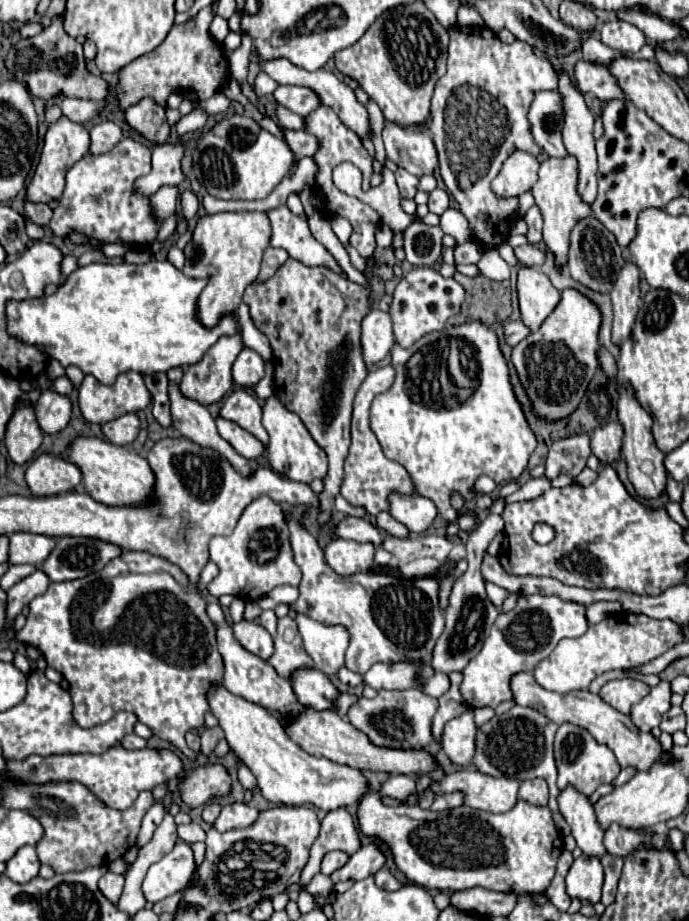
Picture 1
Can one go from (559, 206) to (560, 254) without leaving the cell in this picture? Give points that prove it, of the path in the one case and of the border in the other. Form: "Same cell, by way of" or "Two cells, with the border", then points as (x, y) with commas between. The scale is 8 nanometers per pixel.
Same cell, by way of (559, 230)

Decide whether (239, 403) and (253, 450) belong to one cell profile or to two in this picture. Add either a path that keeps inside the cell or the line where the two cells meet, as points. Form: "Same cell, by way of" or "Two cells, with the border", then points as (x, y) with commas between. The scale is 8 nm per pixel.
Two cells, with the border (219, 417), (235, 422), (235, 424), (253, 434), (255, 438), (258, 438), (266, 445)

